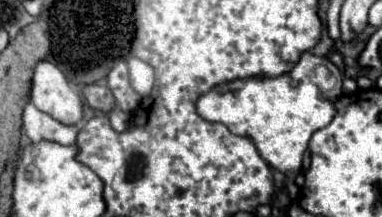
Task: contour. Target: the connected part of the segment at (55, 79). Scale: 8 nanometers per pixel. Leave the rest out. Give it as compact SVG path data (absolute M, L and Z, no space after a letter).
M39 61L33 75L31 101L37 109L65 125L77 125L83 119L83 101L71 89L61 69L49 61Z

